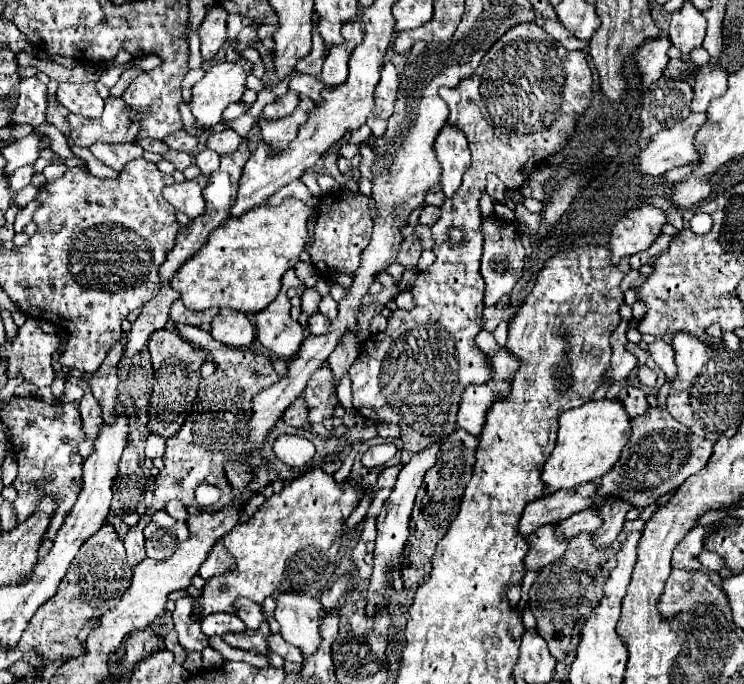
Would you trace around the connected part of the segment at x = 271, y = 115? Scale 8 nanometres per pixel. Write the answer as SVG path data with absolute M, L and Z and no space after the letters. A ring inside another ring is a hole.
M287 92L285 96L277 98L273 104L267 104L261 112L261 118L265 120L279 120L279 118L285 118L289 114L293 114L293 110L297 108L299 104L299 96L295 96L295 92Z

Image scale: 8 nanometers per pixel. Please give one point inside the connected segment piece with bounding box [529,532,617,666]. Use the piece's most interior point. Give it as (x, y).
(562, 599)

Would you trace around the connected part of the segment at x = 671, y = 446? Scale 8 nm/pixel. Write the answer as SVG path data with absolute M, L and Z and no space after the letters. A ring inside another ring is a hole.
M655 392L649 394L649 412L631 420L631 426L635 432L631 434L627 448L623 448L619 464L599 480L599 496L593 508L599 508L605 496L619 496L629 500L635 508L645 508L659 496L679 488L691 474L699 472L713 454L713 442L695 436L689 426L673 420L673 416L659 406Z

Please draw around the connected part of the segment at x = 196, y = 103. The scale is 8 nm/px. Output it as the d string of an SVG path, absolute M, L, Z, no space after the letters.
M243 62L213 64L207 74L193 86L189 108L195 116L195 128L211 132L223 120L223 110L231 102L239 102L245 92L247 68Z

